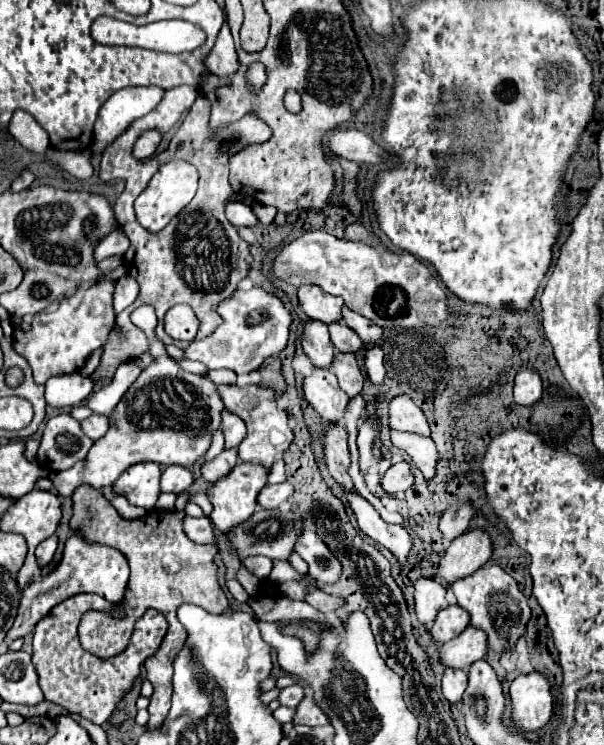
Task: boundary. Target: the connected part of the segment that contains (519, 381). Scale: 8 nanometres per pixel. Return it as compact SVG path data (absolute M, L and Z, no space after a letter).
M519 369L515 377L515 403L533 407L535 403L541 401L541 395L543 395L543 387L539 375L531 369Z

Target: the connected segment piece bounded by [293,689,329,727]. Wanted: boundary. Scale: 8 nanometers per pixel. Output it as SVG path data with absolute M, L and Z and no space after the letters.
M307 689L305 701L301 701L301 705L297 707L297 713L295 713L293 723L295 725L309 725L309 727L317 727L317 725L327 725L329 723L329 717L315 703L311 689Z

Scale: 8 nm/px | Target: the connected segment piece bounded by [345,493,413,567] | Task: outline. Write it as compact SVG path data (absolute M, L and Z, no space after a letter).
M345 493L345 497L349 499L351 503L351 509L357 517L357 523L359 523L359 529L371 537L373 541L381 543L385 549L389 549L393 553L393 557L397 559L399 567L403 567L409 559L409 551L413 547L411 543L411 537L407 533L405 527L401 525L391 525L391 523L385 523L379 513L373 509L373 505L369 501L365 501L361 495L355 495L355 493Z

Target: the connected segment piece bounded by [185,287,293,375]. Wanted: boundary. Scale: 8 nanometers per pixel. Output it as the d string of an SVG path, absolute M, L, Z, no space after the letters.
M253 287L249 291L243 291L243 289L237 289L237 293L233 293L233 297L229 301L223 301L219 305L219 313L221 317L225 317L223 325L213 333L209 335L207 339L203 341L193 341L185 351L193 351L193 361L201 361L205 363L209 369L231 369L235 371L237 375L241 373L251 373L251 371L257 371L265 359L273 357L273 355L279 355L285 347L287 347L287 341L289 341L289 327L293 323L293 315L285 309L283 301L279 297L275 297L273 293L267 293L263 291L261 287Z

